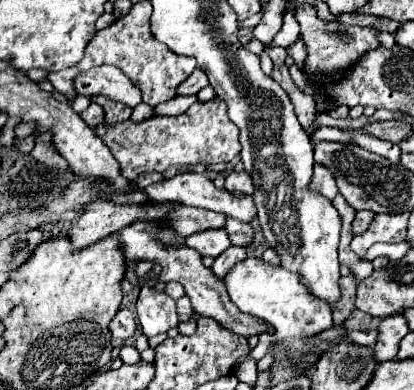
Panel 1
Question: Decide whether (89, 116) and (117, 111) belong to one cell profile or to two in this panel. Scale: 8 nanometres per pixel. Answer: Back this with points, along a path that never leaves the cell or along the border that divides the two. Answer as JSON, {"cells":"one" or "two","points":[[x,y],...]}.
{"cells":"two","points":[[92,101],[94,101],[96,104],[99,104],[104,109],[104,123]]}

